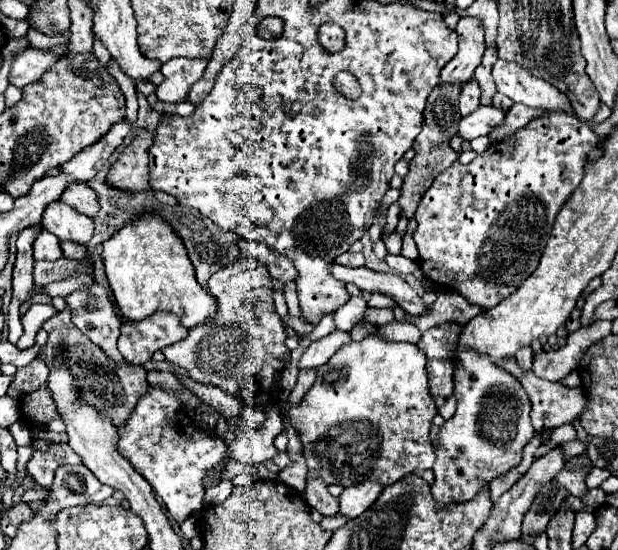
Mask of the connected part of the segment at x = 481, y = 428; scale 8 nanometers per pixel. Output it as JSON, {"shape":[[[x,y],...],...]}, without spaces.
{"shape":[[[465,351],[461,355],[461,375],[455,379],[457,411],[443,423],[435,443],[435,483],[431,485],[437,507],[455,501],[469,501],[489,483],[489,479],[513,469],[521,461],[521,451],[535,435],[529,419],[529,397],[525,389],[505,369],[493,367],[483,355]]]}

